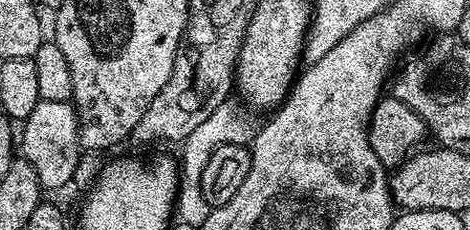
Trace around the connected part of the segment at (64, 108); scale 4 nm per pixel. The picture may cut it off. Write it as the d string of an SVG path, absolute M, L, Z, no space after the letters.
M41 99L38 105L34 105L34 113L23 120L21 129L18 131L18 151L19 154L32 166L34 173L38 177L41 188L56 191L59 187L64 187L76 175L76 166L80 163L82 148L80 146L80 122L76 116L76 109L72 103L62 101L46 101Z

